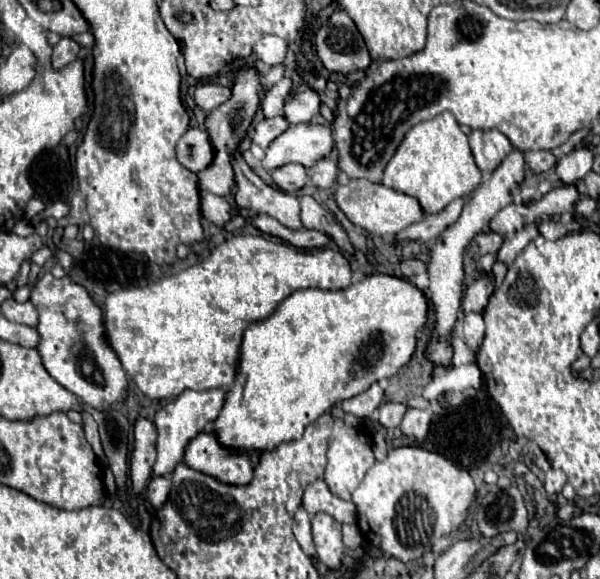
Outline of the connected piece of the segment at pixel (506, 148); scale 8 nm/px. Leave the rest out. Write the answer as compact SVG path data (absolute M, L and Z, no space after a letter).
M474 130L470 136L472 138L480 136L480 146L476 146L476 142L472 140L472 154L476 158L476 166L484 174L494 172L498 164L502 162L502 158L508 156L508 152L512 150L510 140L504 134L500 134L498 130L486 130L486 132Z

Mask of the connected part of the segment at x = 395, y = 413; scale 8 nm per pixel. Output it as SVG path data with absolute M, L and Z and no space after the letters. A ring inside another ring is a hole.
M384 402L380 408L378 408L378 420L384 428L396 428L400 422L402 422L402 416L406 412L406 406L404 404L398 404L398 402Z

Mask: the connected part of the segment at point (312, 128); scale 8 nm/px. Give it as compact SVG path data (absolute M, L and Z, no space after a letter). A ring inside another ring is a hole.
M292 124L268 148L262 166L270 172L284 164L298 162L314 166L332 150L332 134L328 124Z

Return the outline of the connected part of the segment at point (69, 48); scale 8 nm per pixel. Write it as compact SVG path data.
M62 38L56 46L54 46L54 54L52 54L52 66L54 68L64 68L66 64L70 64L72 60L78 58L80 52L80 44L72 38Z

